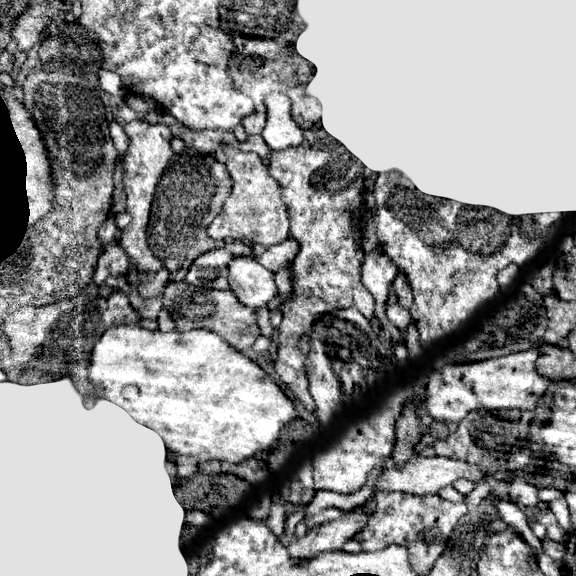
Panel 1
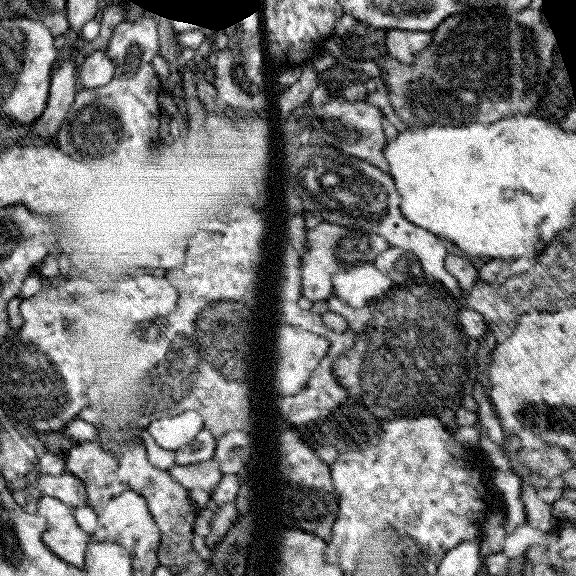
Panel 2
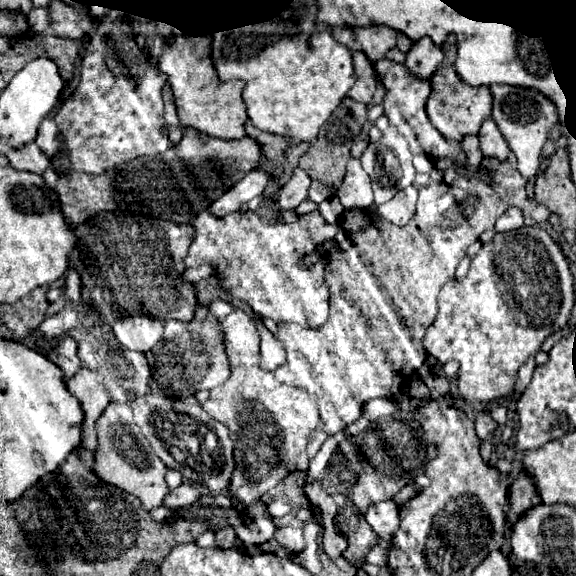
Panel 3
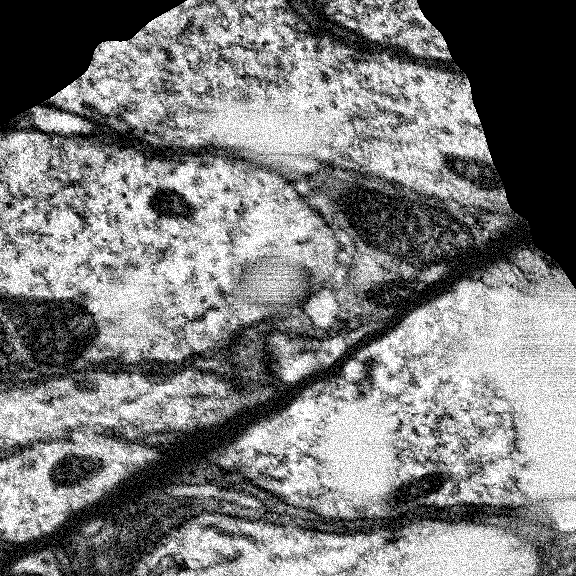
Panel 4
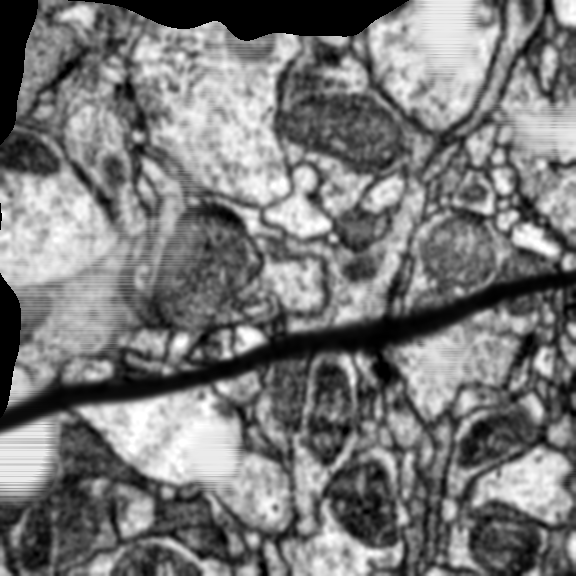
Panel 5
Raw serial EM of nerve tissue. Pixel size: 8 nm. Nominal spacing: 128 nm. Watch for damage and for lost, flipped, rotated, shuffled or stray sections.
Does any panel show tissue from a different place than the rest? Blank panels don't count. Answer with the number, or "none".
4

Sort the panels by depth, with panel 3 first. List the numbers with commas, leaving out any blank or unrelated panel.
3, 2, 5, 1

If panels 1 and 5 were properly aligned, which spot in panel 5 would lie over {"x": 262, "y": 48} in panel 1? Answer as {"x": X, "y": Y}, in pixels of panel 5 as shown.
{"x": 297, "y": 121}

